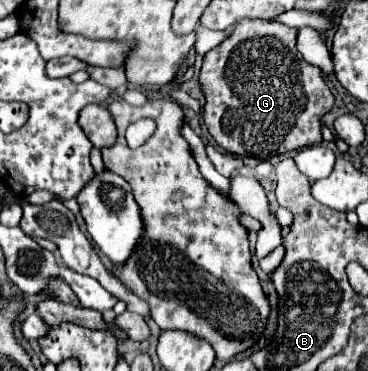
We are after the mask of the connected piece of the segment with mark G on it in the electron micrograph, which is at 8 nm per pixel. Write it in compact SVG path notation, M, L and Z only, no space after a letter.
M266 20L238 22L228 40L206 52L200 70L200 82L206 86L204 124L210 136L222 150L242 158L252 156L256 160L268 160L276 154L320 144L322 120L334 108L334 94L322 78L322 70L314 64L308 64L296 48L296 30Z

